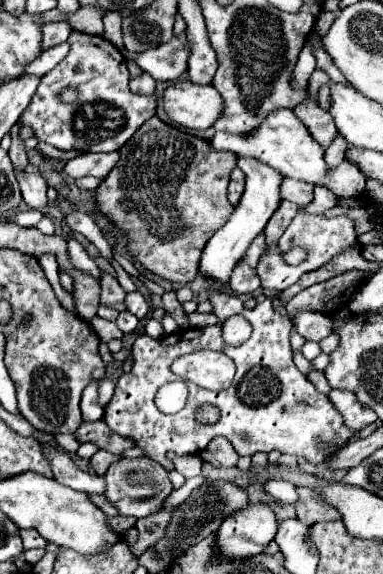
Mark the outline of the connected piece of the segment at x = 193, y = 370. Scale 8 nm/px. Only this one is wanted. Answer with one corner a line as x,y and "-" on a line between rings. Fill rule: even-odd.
197,351
179,357
171,371
183,381
191,381
203,389
221,391
233,383
233,361
219,351

